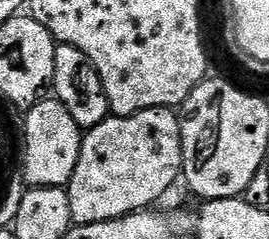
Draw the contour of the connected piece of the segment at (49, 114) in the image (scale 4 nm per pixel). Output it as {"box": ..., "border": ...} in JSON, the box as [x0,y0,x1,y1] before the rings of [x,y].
{"box":[21,97,84,188],"border":[[[54,97],[40,98],[27,113],[27,124],[23,131],[21,127],[24,184],[28,188],[66,188],[73,177],[73,169],[77,169],[77,157],[81,153],[84,132],[77,121],[69,117],[69,109],[65,109],[65,105]]]}

